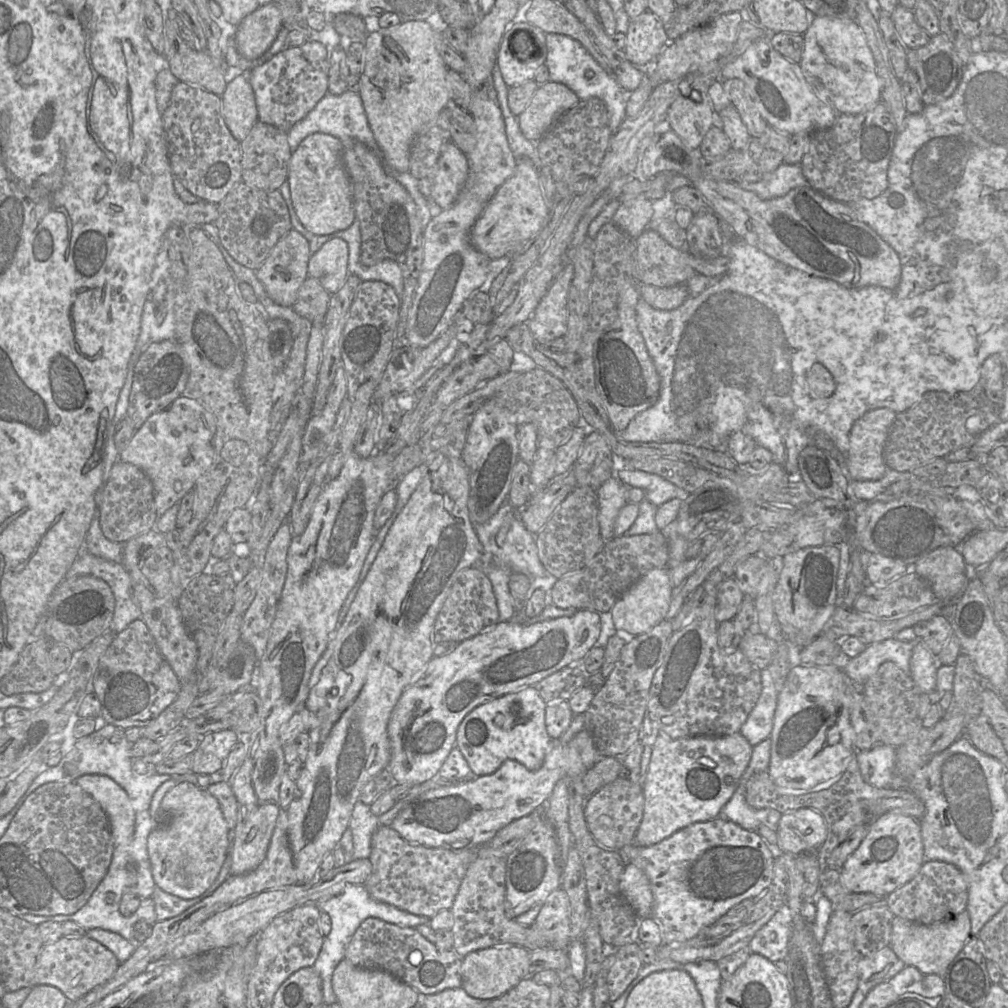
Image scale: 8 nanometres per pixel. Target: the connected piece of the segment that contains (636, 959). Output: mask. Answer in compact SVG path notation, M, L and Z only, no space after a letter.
M631 942L615 952L615 961L606 975L609 1002L617 1000L646 966L640 958L639 942Z

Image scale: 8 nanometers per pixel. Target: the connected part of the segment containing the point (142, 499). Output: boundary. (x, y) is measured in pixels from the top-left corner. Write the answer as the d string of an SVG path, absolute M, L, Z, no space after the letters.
M117 461L105 483L100 505L100 526L104 536L118 543L154 529L157 519L154 502L154 488L149 477L138 467Z

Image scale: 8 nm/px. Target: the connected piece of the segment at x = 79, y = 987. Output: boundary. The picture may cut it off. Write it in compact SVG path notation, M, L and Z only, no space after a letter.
M87 934L63 936L42 947L36 964L35 984L57 987L71 1003L108 981L119 965L120 962L112 951Z

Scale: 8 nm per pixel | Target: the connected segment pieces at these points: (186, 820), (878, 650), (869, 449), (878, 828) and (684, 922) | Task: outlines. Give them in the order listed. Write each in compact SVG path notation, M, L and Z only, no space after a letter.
M181 782L178 785L176 785L175 787L173 787L170 791L168 791L165 794L165 796L164 796L164 798L163 798L163 800L161 802L160 807L162 809L163 816L165 816L166 821L165 821L165 823L159 825L159 815L158 815L158 825L157 825L157 827L155 827L152 830L152 832L149 834L148 839L147 839L147 850L148 850L148 855L149 855L149 859L150 859L150 863L151 863L151 870L152 870L153 879L154 879L155 884L156 884L157 887L161 888L162 890L164 890L165 892L167 892L169 894L178 896L178 897L186 899L186 900L196 898L196 897L200 896L201 894L203 894L213 884L213 882L216 880L216 878L217 878L217 876L219 874L219 871L220 871L220 869L221 869L221 867L222 867L222 865L223 865L223 863L225 861L226 852L227 852L227 849L229 847L229 840L227 838L228 828L227 828L226 822L224 820L223 814L221 812L219 803L212 795L210 795L206 791L206 789L197 787L196 785L194 785L194 784L190 783L190 782Z
M893 638L867 646L858 657L848 661L844 671L855 684L862 686L879 667L892 662L905 674L910 675L910 659L914 643Z
M888 408L867 412L850 431L846 454L848 475L853 481L881 479L888 467L884 461L884 446L896 413Z
M887 813L870 825L866 837L842 865L841 884L851 893L888 896L912 880L925 861L919 820L897 813Z
M716 817L696 822L676 831L649 847L626 845L620 851L624 863L641 869L647 876L653 893L651 918L657 923L662 945L680 945L700 935L732 907L745 899L757 899L766 892L773 880L774 857L764 839L756 831L743 829L736 823Z

